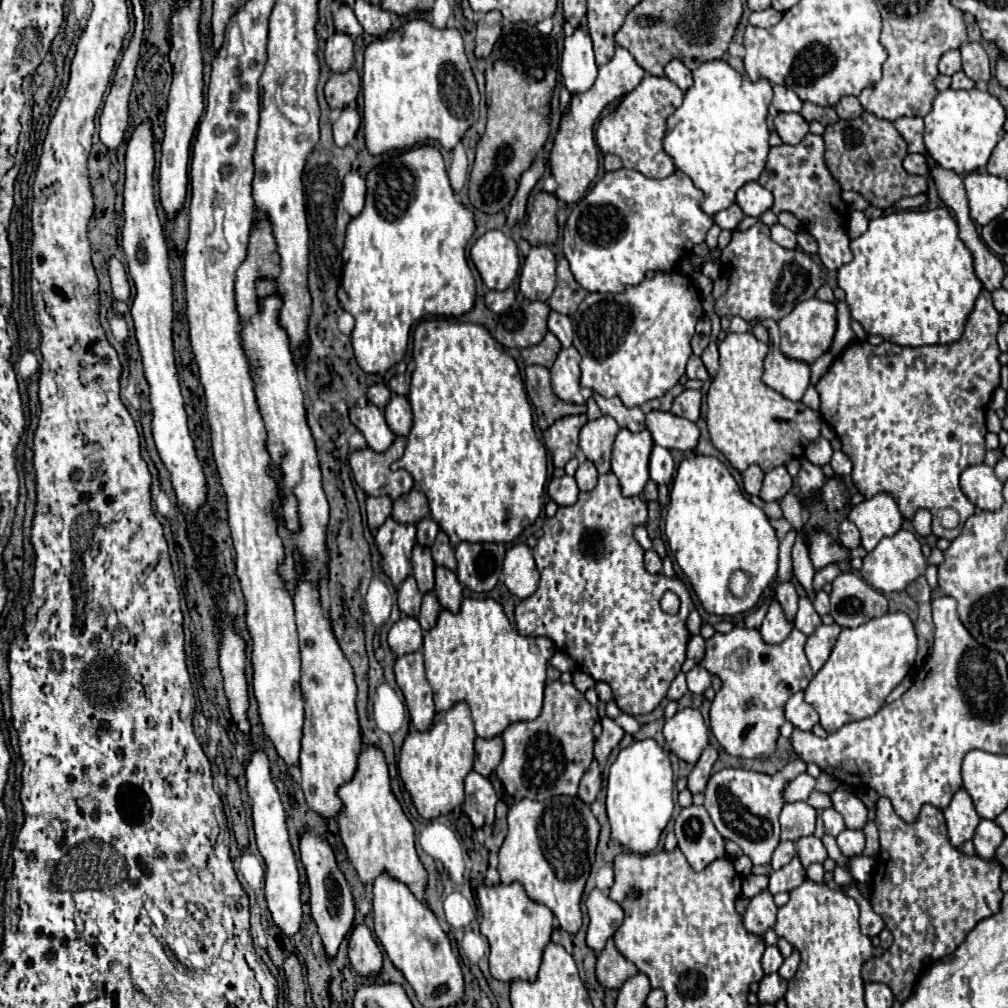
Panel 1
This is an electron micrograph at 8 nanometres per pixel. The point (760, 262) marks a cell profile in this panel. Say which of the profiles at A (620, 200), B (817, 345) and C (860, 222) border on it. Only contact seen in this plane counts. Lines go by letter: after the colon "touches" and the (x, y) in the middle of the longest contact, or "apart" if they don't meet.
A: apart
B: touches (793, 307)
C: apart

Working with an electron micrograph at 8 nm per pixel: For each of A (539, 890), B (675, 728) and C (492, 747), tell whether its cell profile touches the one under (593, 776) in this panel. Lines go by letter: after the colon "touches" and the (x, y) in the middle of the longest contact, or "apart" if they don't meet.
A: touches (581, 800)
B: apart
C: apart

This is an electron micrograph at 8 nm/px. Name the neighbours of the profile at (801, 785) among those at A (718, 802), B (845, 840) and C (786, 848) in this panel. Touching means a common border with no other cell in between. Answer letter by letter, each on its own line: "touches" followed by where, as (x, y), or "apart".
A: touches (787, 784)
B: apart
C: apart

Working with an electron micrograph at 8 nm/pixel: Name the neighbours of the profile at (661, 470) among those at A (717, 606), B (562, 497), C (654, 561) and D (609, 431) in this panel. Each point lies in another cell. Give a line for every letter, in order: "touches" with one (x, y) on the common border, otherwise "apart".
A: touches (673, 476)
B: apart
C: apart
D: apart

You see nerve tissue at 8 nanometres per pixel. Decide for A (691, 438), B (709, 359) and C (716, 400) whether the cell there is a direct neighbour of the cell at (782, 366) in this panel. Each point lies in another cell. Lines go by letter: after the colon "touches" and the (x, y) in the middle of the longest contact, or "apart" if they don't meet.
A: apart
B: apart
C: touches (768, 385)

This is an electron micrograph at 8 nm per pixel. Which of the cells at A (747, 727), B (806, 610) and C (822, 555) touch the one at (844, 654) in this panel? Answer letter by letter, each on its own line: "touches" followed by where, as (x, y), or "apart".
A: touches (809, 682)
B: apart
C: apart

